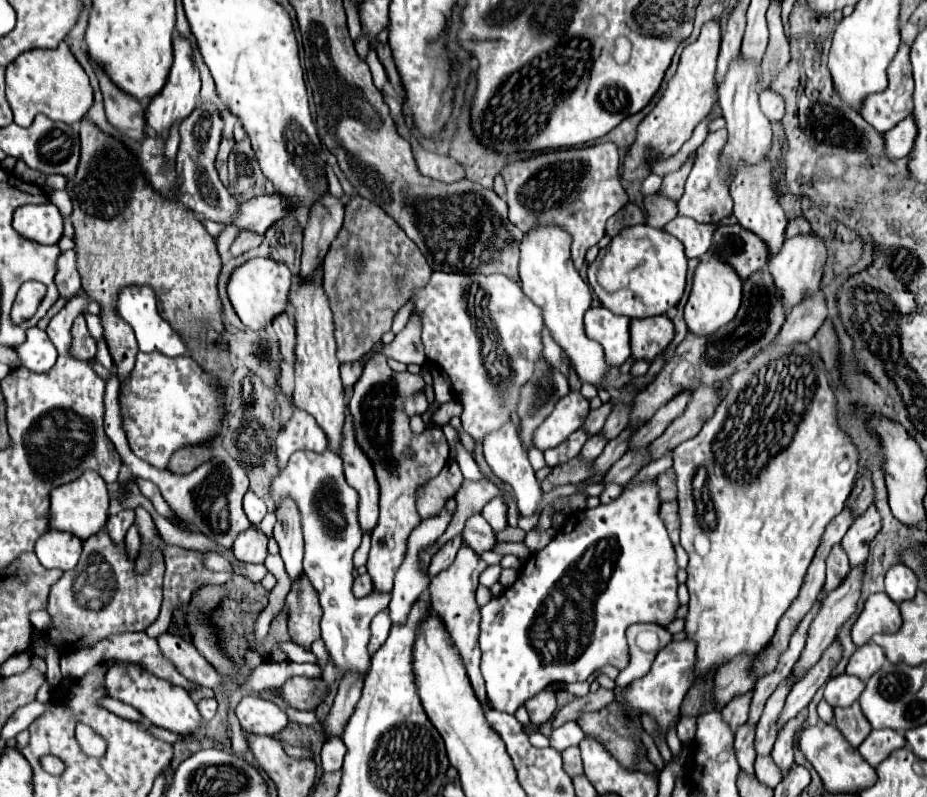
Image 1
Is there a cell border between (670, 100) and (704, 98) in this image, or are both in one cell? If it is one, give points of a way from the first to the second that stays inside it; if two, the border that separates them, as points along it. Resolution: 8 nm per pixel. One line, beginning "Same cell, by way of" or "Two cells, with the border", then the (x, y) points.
Same cell, by way of (682, 102)

